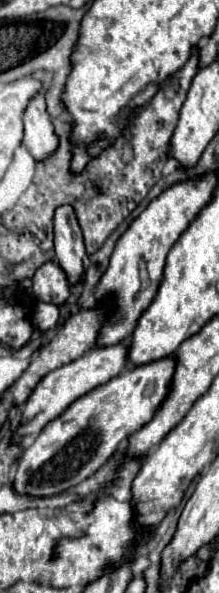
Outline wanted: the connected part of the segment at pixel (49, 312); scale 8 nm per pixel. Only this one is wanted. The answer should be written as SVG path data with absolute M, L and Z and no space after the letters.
M37 303L33 309L33 317L31 317L33 325L41 331L49 331L57 325L59 321L59 309L53 303Z

